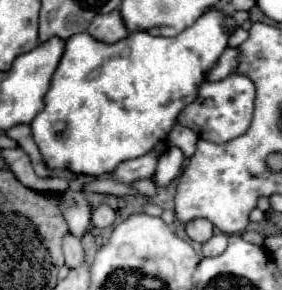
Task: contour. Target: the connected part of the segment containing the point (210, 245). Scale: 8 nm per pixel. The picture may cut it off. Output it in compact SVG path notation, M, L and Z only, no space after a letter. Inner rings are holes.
M215 234L203 244L203 256L219 256L227 248L227 234Z

